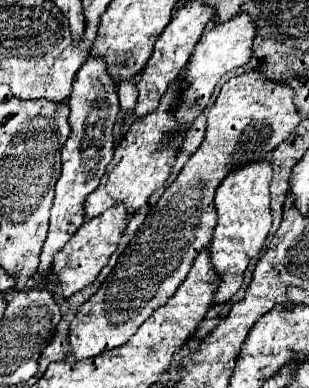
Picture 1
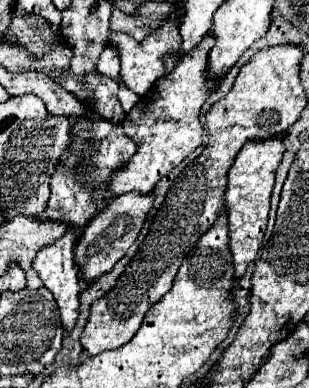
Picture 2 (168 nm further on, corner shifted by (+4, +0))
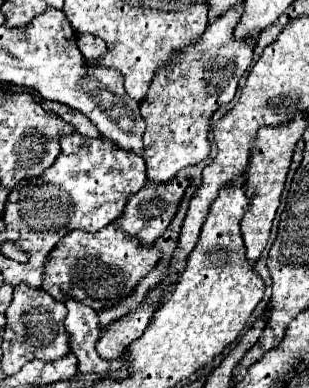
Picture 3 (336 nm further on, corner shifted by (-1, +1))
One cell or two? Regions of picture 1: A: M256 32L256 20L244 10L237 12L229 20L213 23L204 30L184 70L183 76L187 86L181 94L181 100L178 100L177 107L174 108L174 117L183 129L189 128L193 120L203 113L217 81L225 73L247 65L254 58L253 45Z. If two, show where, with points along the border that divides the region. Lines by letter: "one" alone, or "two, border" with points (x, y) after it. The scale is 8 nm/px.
A: one

